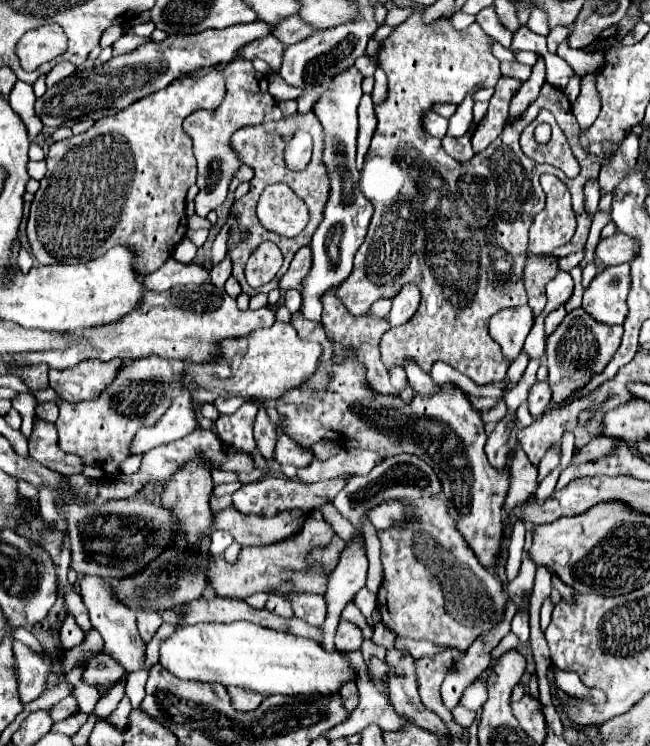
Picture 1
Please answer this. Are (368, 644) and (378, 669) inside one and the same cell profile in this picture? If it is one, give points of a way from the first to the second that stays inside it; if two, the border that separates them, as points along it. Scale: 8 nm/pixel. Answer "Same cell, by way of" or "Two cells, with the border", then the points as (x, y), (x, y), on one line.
Two cells, with the border (368, 667), (368, 664), (370, 664), (370, 658), (372, 658), (372, 656), (376, 656), (377, 658), (380, 658), (380, 660), (386, 659)

